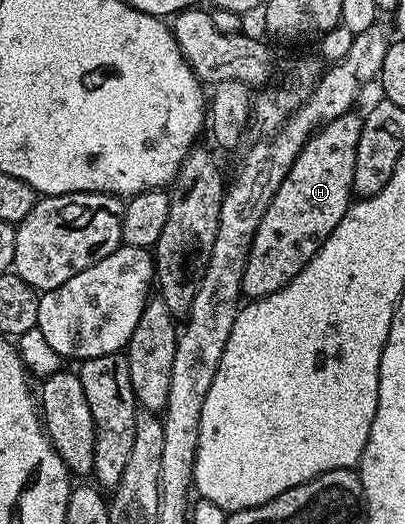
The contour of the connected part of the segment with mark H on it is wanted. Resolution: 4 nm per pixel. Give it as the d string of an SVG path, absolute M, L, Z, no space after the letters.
M358 112L341 114L336 120L329 122L327 126L321 126L321 128L306 141L304 148L299 150L296 160L288 172L288 176L284 176L284 182L280 184L280 188L276 188L276 196L272 196L272 204L268 204L268 212L264 212L264 220L260 220L260 228L256 228L256 236L252 240L252 248L248 256L248 264L244 268L244 280L242 281L242 293L247 299L250 297L251 300L257 300L287 286L287 284L310 263L312 256L316 256L316 252L324 244L324 240L328 240L328 236L332 236L336 224L340 224L340 220L346 217L346 210L352 204L354 173L356 172L356 148L360 144L362 120L363 115L361 113L358 114Z

